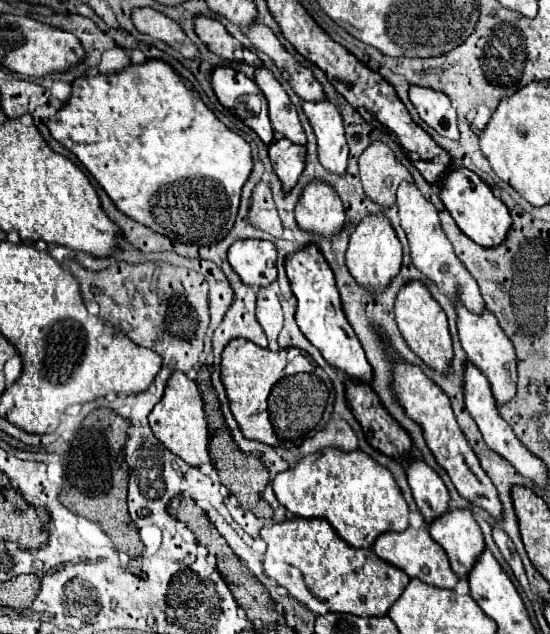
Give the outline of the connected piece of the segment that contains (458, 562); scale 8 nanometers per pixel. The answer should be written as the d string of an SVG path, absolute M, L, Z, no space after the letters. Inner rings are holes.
M450 510L430 524L432 538L446 550L452 570L464 580L484 552L484 536L470 510Z

